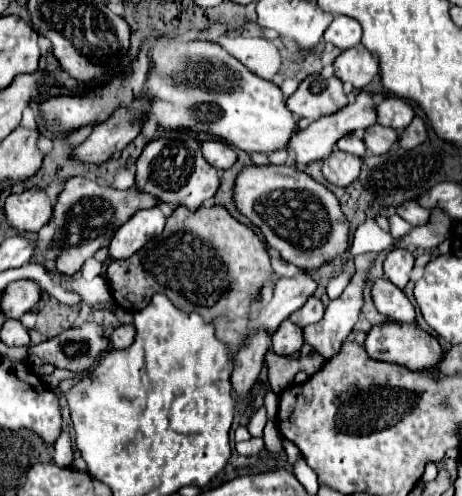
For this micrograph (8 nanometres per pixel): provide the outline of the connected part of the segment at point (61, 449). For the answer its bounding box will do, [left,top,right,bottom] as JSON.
[54,432,72,468]

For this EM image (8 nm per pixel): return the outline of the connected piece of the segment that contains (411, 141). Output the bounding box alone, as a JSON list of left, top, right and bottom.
[398,118,428,150]

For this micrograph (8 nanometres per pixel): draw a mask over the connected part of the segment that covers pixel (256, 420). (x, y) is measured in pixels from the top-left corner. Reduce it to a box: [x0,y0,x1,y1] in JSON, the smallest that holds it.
[248,408,266,438]

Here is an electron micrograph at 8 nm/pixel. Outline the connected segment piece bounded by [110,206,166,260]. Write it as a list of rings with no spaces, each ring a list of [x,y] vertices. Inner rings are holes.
[[[158,206],[148,210],[138,210],[118,232],[114,234],[110,242],[110,254],[114,260],[130,258],[134,252],[138,252],[150,238],[158,236],[164,228],[166,216]]]

